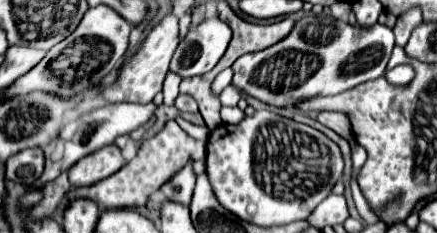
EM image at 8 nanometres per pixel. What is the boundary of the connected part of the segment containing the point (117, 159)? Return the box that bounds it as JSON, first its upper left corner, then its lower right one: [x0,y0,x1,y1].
[69,145,125,187]

